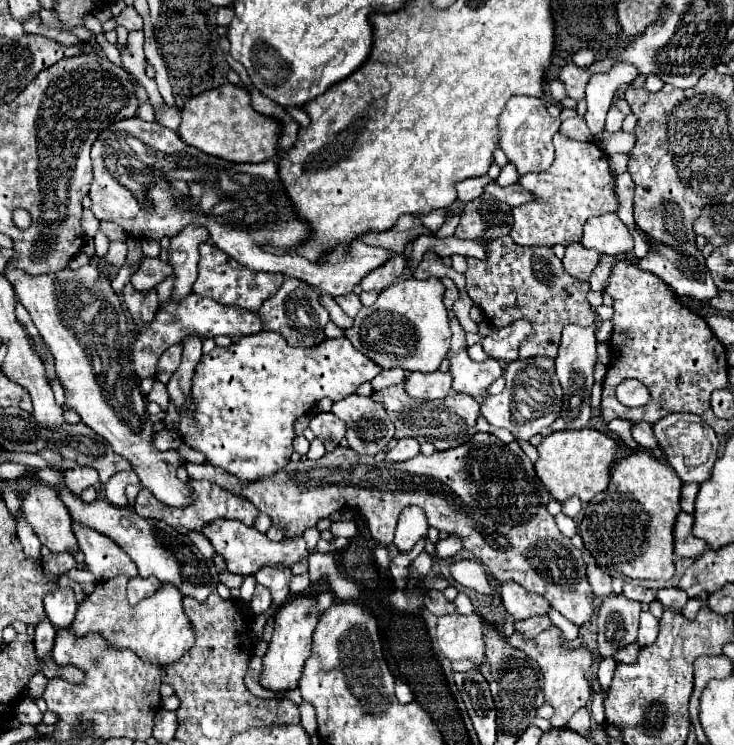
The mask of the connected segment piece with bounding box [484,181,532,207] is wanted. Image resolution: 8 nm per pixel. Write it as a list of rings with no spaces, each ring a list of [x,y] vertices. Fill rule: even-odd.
[[[492,181],[492,183],[486,185],[484,191],[490,193],[492,197],[496,197],[498,201],[510,205],[510,207],[518,207],[518,205],[522,205],[522,203],[526,203],[526,201],[532,199],[530,193],[526,193],[526,191],[520,187],[520,183],[508,185],[508,187],[500,187],[496,181]]]

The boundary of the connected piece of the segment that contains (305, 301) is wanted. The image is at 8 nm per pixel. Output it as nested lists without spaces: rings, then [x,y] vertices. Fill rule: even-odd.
[[[284,279],[282,287],[260,309],[258,317],[264,323],[264,331],[280,333],[290,345],[318,345],[324,341],[324,325],[330,321],[328,311],[320,305],[320,291],[298,279]]]

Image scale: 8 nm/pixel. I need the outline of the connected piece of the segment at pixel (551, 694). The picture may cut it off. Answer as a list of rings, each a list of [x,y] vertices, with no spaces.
[[[554,625],[548,627],[546,631],[542,631],[538,637],[528,639],[524,637],[520,631],[512,633],[508,637],[508,643],[512,647],[518,647],[522,651],[526,651],[528,657],[536,659],[540,665],[540,671],[544,675],[544,697],[546,703],[554,707],[554,715],[550,719],[552,727],[566,727],[570,717],[574,715],[576,709],[588,705],[590,695],[592,695],[592,687],[590,687],[590,677],[592,677],[592,667],[594,667],[594,657],[588,651],[588,647],[564,647],[564,635],[562,631]]]

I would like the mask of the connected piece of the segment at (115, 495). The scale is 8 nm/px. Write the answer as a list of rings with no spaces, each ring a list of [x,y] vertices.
[[[118,471],[108,479],[108,483],[104,485],[104,491],[106,491],[106,497],[112,505],[118,505],[118,507],[128,505],[128,499],[124,493],[126,485],[140,485],[138,475],[134,471]]]

